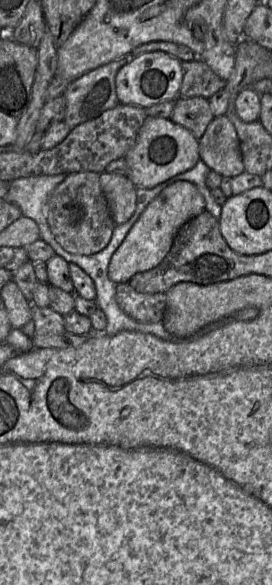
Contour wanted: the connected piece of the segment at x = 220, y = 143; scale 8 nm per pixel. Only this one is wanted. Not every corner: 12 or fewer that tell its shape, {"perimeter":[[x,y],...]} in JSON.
{"perimeter":[[226,115],[212,119],[198,145],[210,170],[244,172],[239,139]]}

